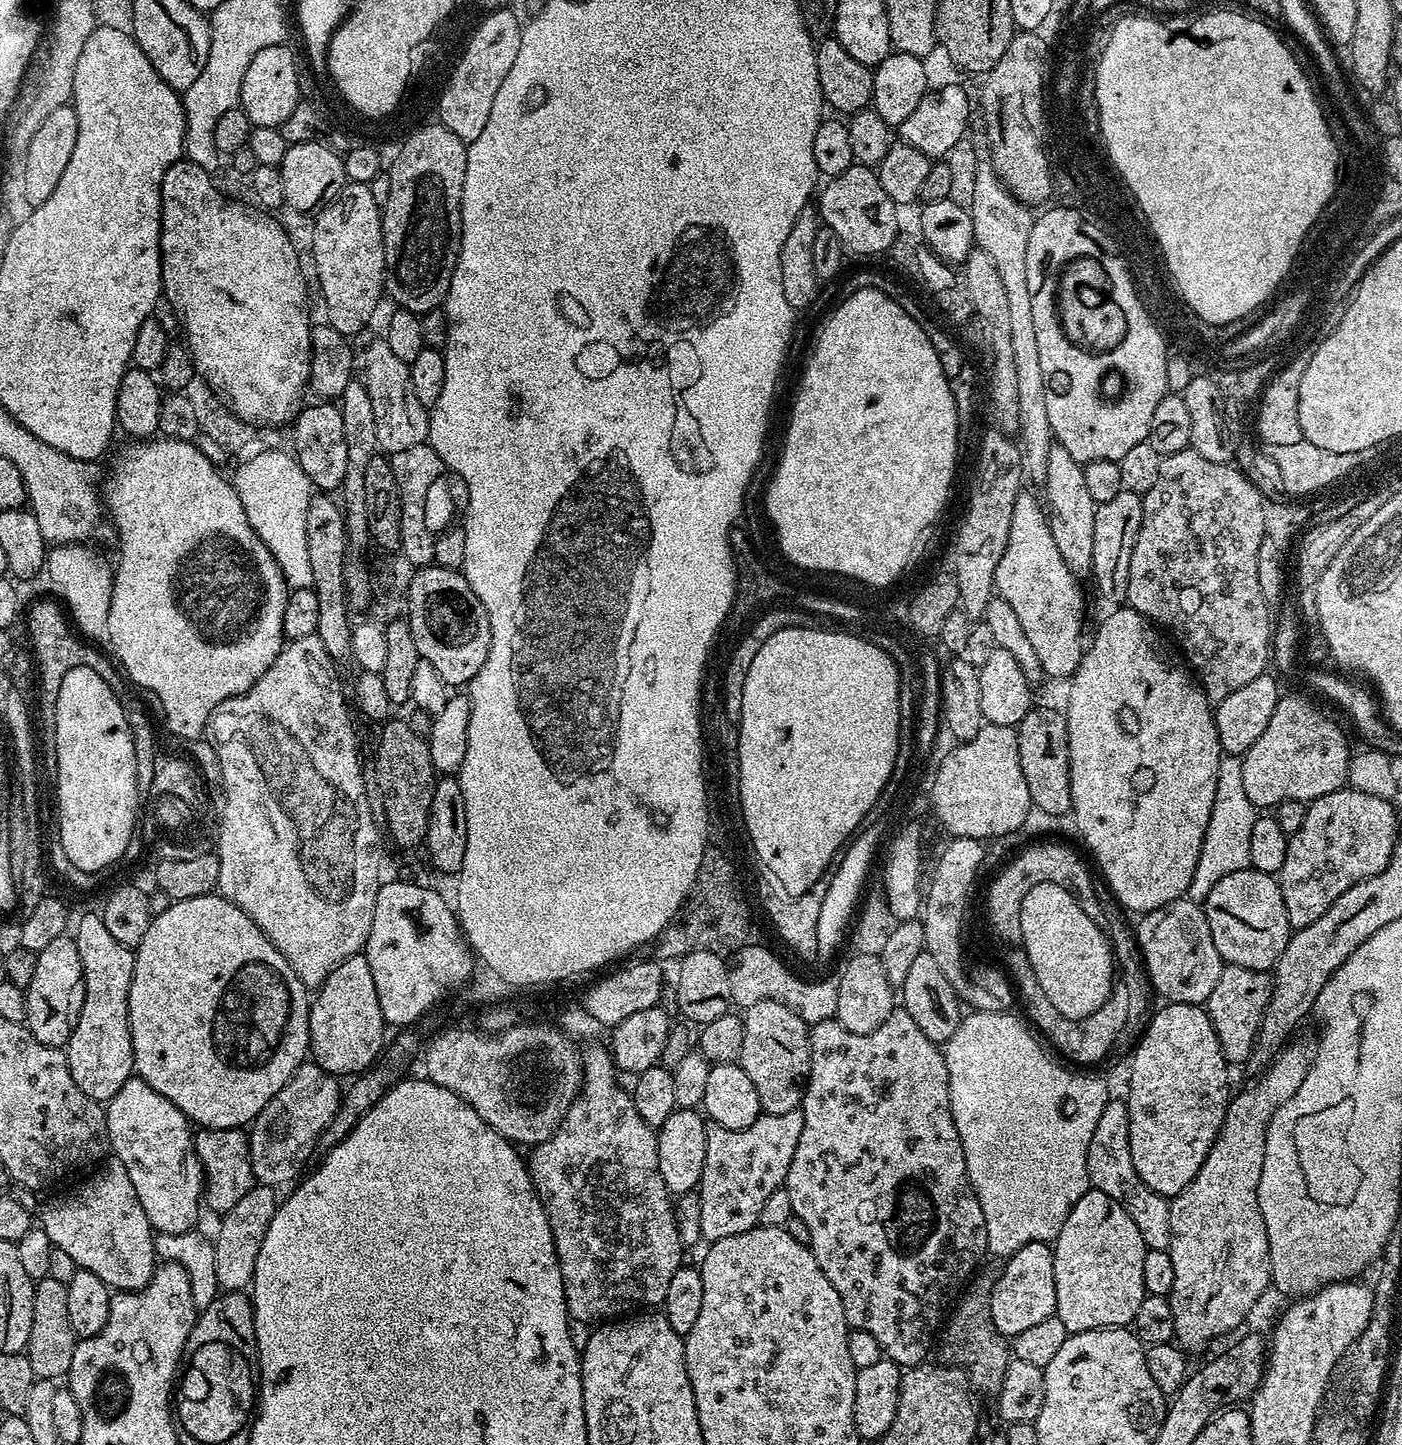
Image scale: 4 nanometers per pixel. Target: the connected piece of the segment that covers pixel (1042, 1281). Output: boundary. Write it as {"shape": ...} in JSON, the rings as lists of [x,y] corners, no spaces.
{"shape":[[[1030,1242],[1004,1260],[1004,1269],[990,1294],[990,1318],[1005,1338],[1022,1334],[1022,1330],[1056,1315],[1054,1258],[1045,1242]]]}

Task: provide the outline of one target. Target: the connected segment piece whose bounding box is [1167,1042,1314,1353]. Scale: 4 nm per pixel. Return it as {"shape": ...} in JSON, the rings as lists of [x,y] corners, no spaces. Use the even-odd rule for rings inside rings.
{"shape":[[[1289,1043],[1280,1049],[1272,1065],[1260,1073],[1249,1092],[1240,1092],[1228,1101],[1226,1118],[1220,1127],[1206,1162],[1198,1174],[1177,1196],[1170,1200],[1170,1262],[1174,1262],[1174,1286],[1168,1295],[1170,1310],[1174,1310],[1174,1340],[1189,1353],[1204,1348],[1208,1340],[1232,1332],[1252,1312],[1260,1295],[1272,1284],[1270,1266],[1270,1242],[1266,1234],[1266,1222],[1258,1206],[1258,1182],[1262,1178],[1262,1162],[1266,1158],[1266,1130],[1270,1118],[1302,1086],[1306,1070],[1310,1070],[1313,1047],[1308,1044]]]}

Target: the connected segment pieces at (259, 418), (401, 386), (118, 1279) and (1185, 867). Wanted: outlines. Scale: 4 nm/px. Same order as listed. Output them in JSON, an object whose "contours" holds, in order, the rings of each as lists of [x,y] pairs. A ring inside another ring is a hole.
{"contours":[[[[182,158],[168,167],[164,181],[160,183],[160,283],[163,299],[172,303],[173,310],[184,323],[184,332],[188,335],[186,347],[192,354],[197,376],[210,385],[237,418],[245,420],[247,424],[254,424],[261,430],[276,428],[279,424],[291,425],[305,403],[304,388],[306,392],[310,384],[308,362],[312,355],[313,325],[308,324],[308,288],[304,285],[304,272],[300,269],[300,256],[296,253],[287,230],[272,217],[275,215],[259,207],[251,208],[248,204],[227,200],[222,193],[212,189],[211,178],[200,168],[203,167],[197,161]]],[[[387,339],[372,340],[364,348],[364,357],[359,357],[358,364],[364,367],[362,382],[366,386],[366,394],[370,394],[370,407],[374,410],[374,430],[379,451],[384,454],[410,450],[410,446],[418,446],[428,439],[429,409],[414,398],[414,390],[410,386],[409,361],[400,360],[394,350],[390,350]]],[[[115,1158],[109,1159],[101,1163],[92,1174],[81,1188],[76,1188],[65,1196],[54,1197],[38,1212],[39,1227],[46,1230],[46,1238],[50,1238],[53,1248],[66,1250],[66,1254],[74,1258],[77,1268],[98,1274],[98,1278],[102,1278],[109,1289],[136,1292],[145,1288],[158,1267],[152,1223],[146,1218],[146,1210],[142,1210],[142,1202],[138,1202],[134,1194],[134,1182],[130,1182],[130,1174],[126,1174],[124,1163]]],[[[1127,606],[1117,607],[1101,622],[1092,636],[1092,645],[1083,649],[1076,673],[1070,677],[1068,688],[1068,753],[1070,754],[1071,818],[1075,831],[1080,831],[1086,847],[1092,851],[1108,888],[1113,892],[1115,903],[1129,913],[1145,914],[1158,911],[1168,903],[1179,900],[1188,891],[1190,878],[1194,878],[1194,866],[1198,866],[1198,854],[1210,822],[1210,810],[1214,810],[1214,790],[1218,790],[1218,766],[1222,749],[1213,716],[1213,705],[1200,687],[1195,675],[1182,663],[1181,657],[1168,649],[1169,641],[1158,631],[1157,625]]]]}

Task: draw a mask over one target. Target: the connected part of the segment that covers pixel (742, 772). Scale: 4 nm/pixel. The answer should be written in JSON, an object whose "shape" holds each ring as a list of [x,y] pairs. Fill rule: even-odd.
{"shape":[[[815,626],[783,628],[770,634],[770,638],[760,640],[755,648],[751,653],[750,670],[746,670],[746,678],[742,686],[742,706],[738,717],[738,727],[742,730],[742,738],[739,739],[740,745],[737,750],[740,815],[742,828],[748,831],[746,840],[755,852],[755,859],[772,880],[774,878],[780,883],[779,891],[785,897],[791,898],[806,894],[806,890],[810,890],[810,886],[814,886],[814,882],[818,882],[818,878],[829,871],[838,853],[849,843],[855,830],[855,823],[862,821],[865,814],[875,806],[877,798],[882,794],[883,787],[886,786],[894,770],[896,755],[899,752],[900,671],[895,661],[878,645],[848,630],[827,632],[826,629],[815,628]]]}

